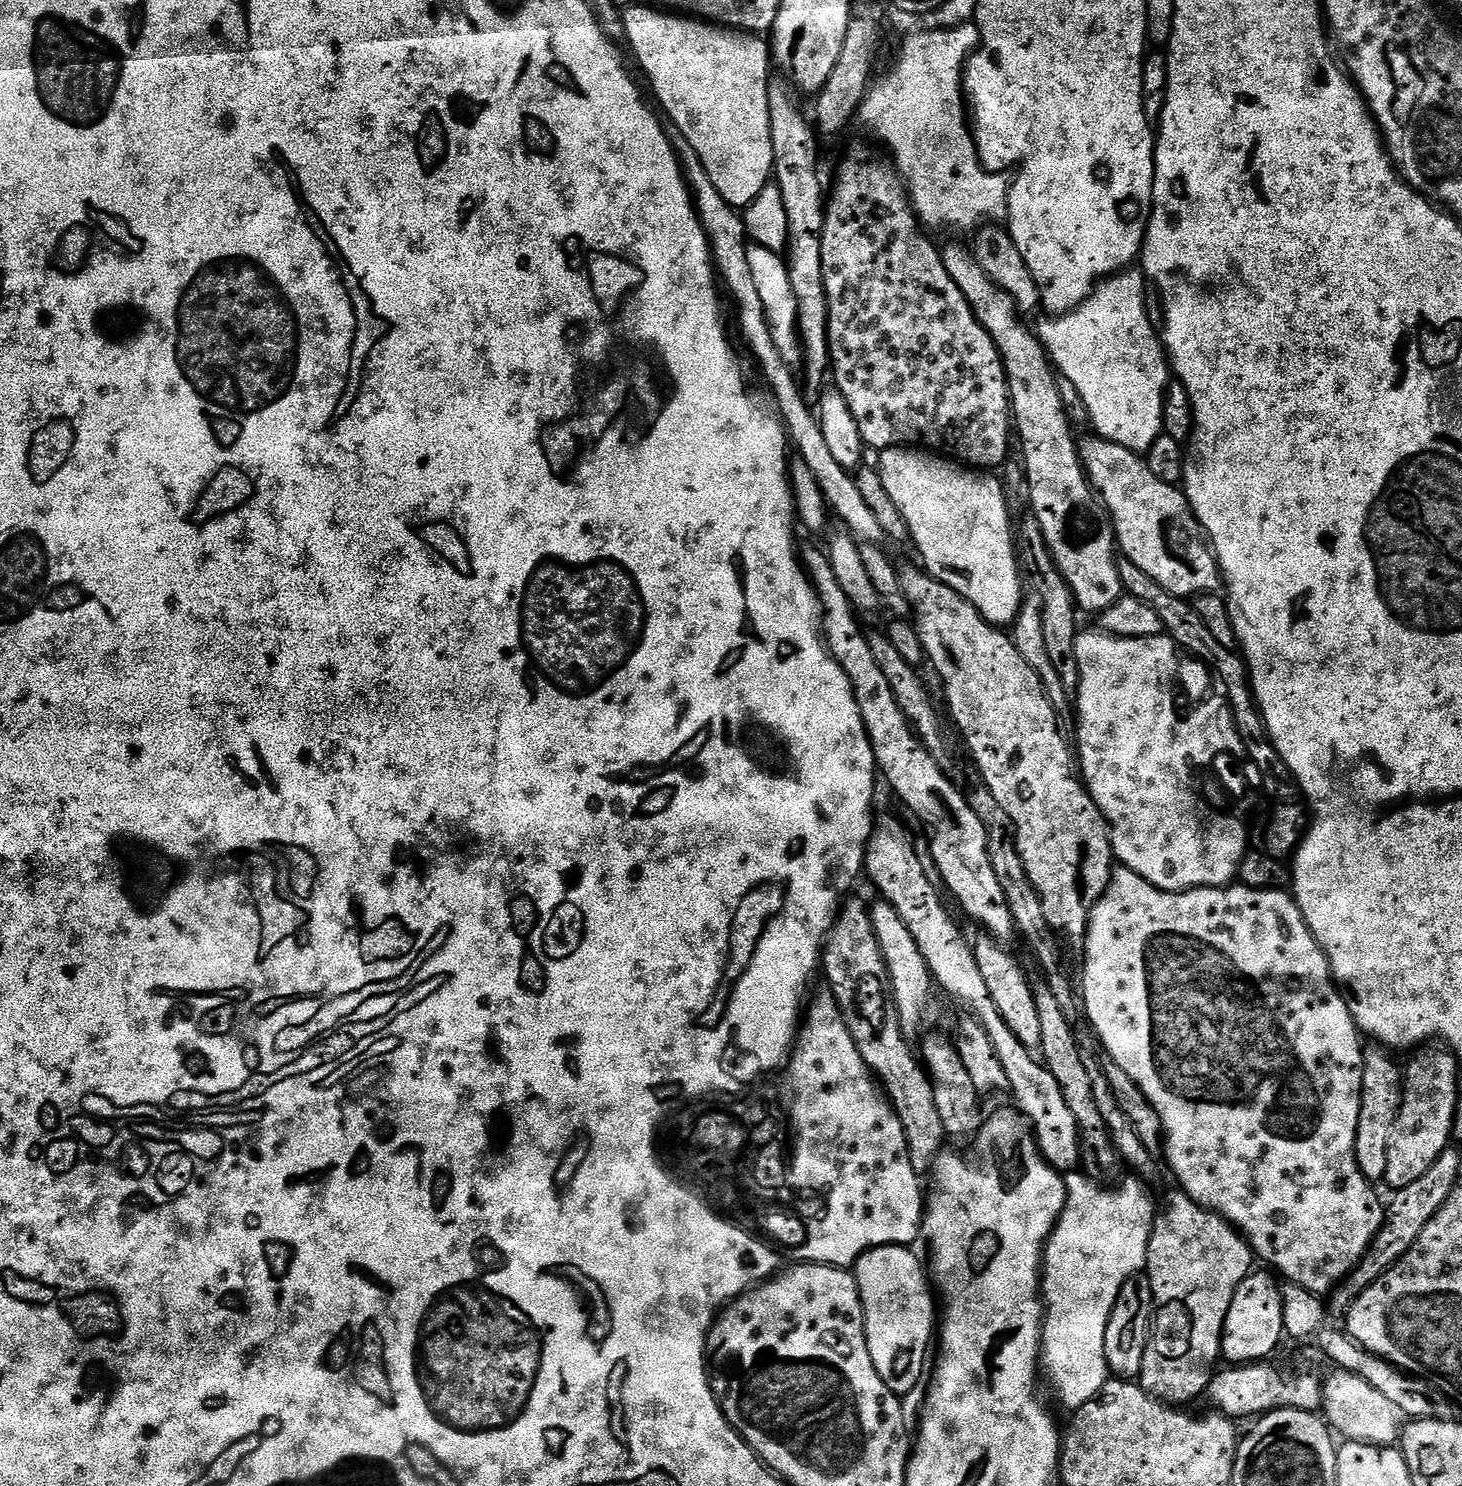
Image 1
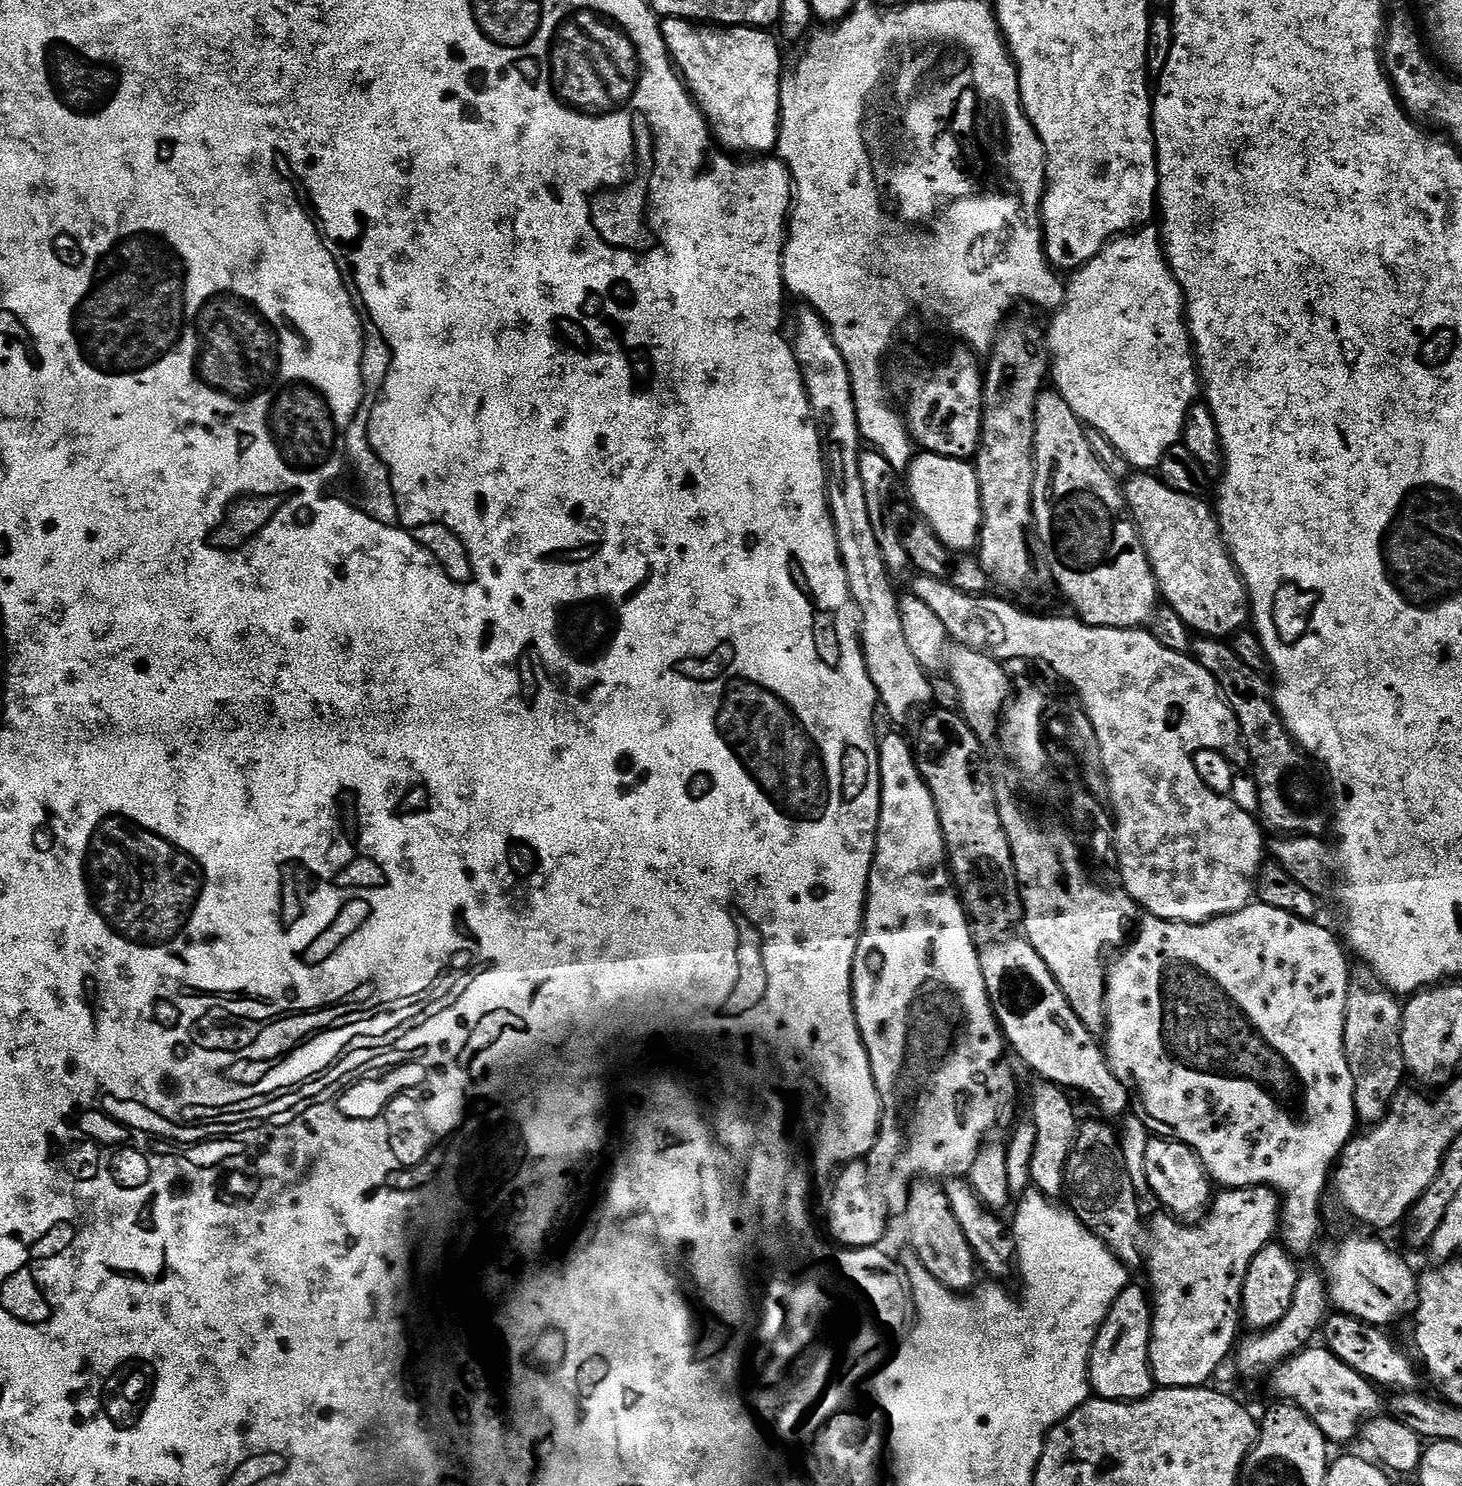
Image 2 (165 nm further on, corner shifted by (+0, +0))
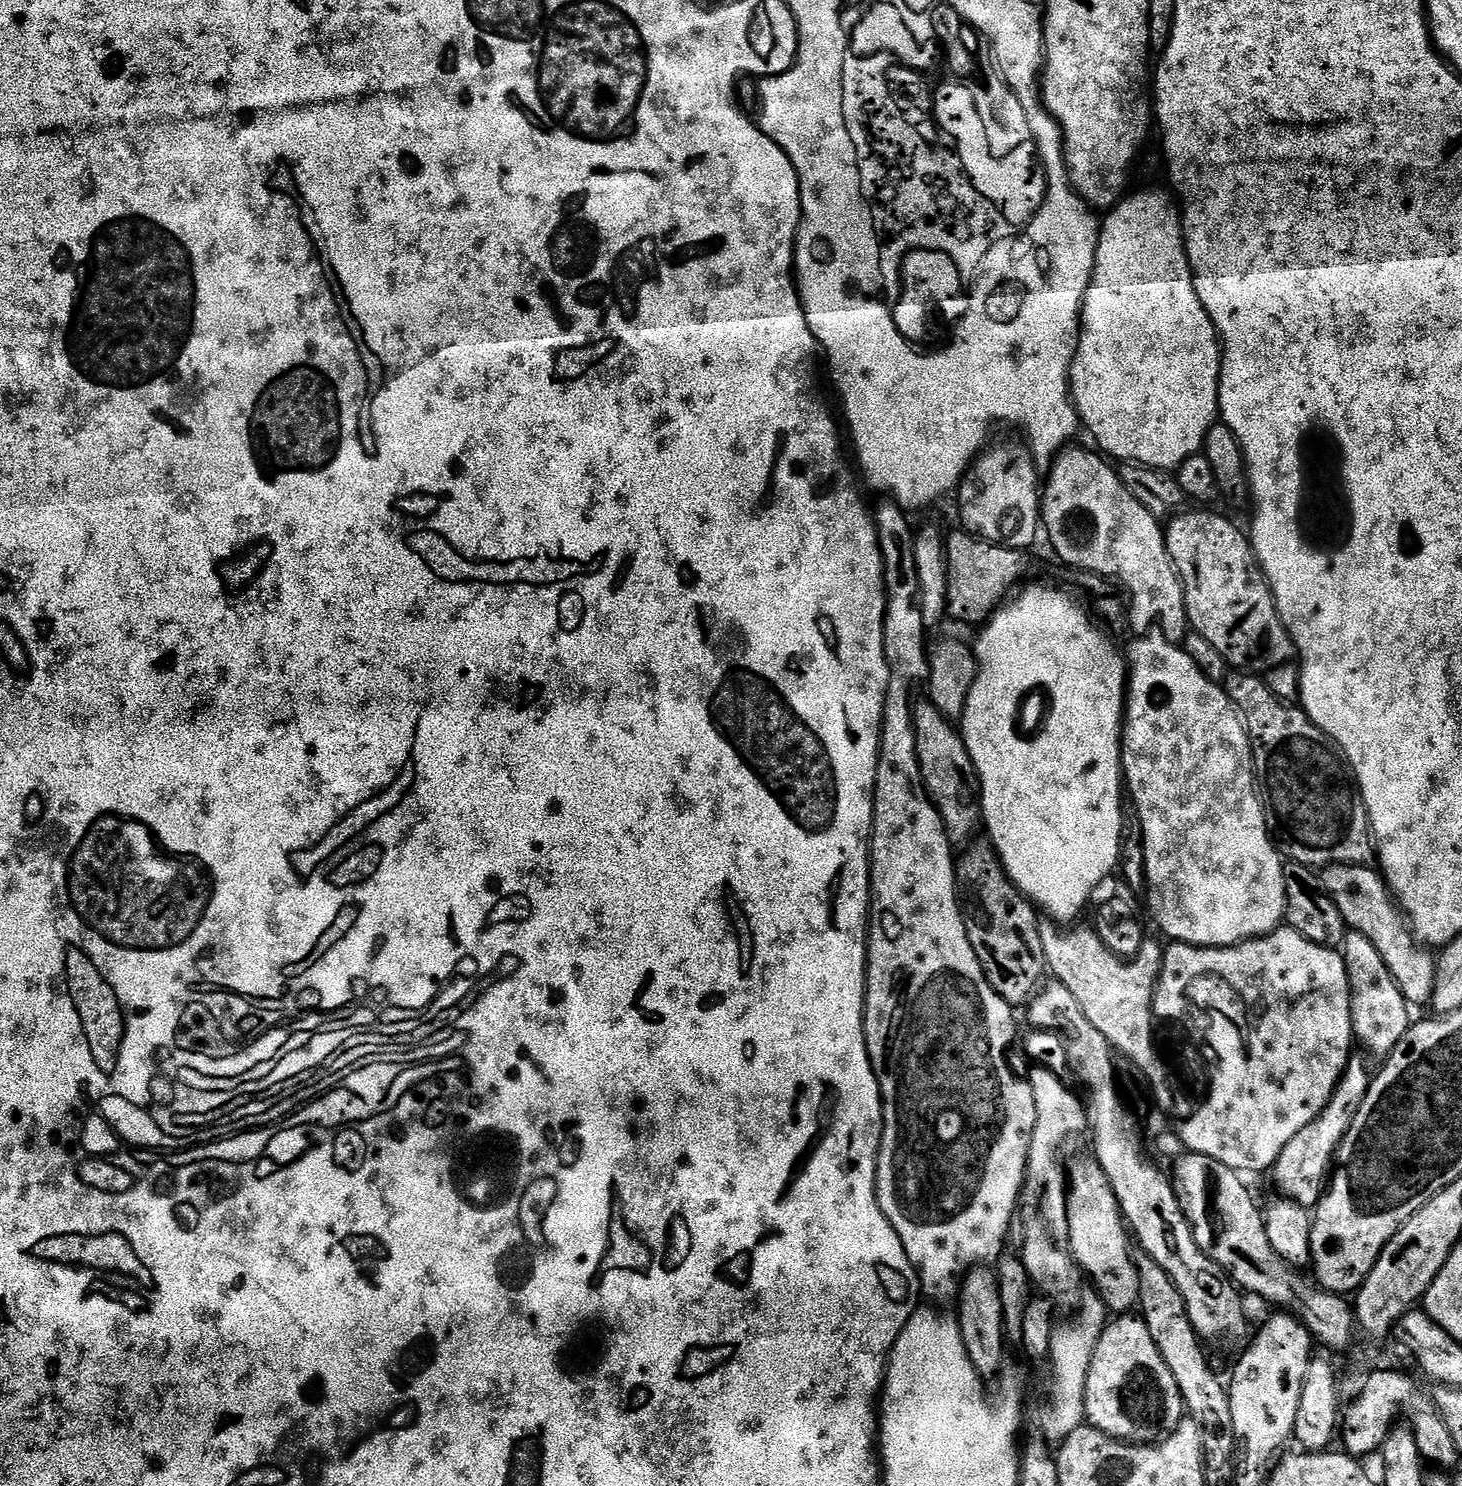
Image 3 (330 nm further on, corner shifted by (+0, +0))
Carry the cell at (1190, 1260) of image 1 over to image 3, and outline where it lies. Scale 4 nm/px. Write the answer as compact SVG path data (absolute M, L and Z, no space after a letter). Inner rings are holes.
M1356 1054L1349 1059L1346 1070L1330 1098L1330 1102L1322 1110L1322 1114L1306 1130L1298 1130L1277 1158L1270 1176L1276 1179L1276 1188L1281 1197L1301 1204L1303 1208L1315 1209L1316 1203L1324 1195L1325 1187L1330 1179L1330 1169L1334 1164L1336 1151L1350 1130L1350 1122L1354 1114L1358 1114L1358 1106L1362 1106L1362 1098L1366 1098L1366 1090L1372 1084L1373 1073L1364 1065L1365 1057Z

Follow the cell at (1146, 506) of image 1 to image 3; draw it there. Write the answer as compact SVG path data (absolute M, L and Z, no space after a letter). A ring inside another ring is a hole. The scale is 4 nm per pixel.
M1216 510L1188 511L1181 511L1167 521L1164 540L1168 544L1172 565L1184 583L1184 601L1191 631L1206 638L1226 664L1236 670L1267 674L1289 663L1296 656L1296 648L1276 613L1276 603L1268 579L1264 577L1260 563L1256 560L1249 537L1245 533L1243 536L1226 517L1212 512Z

